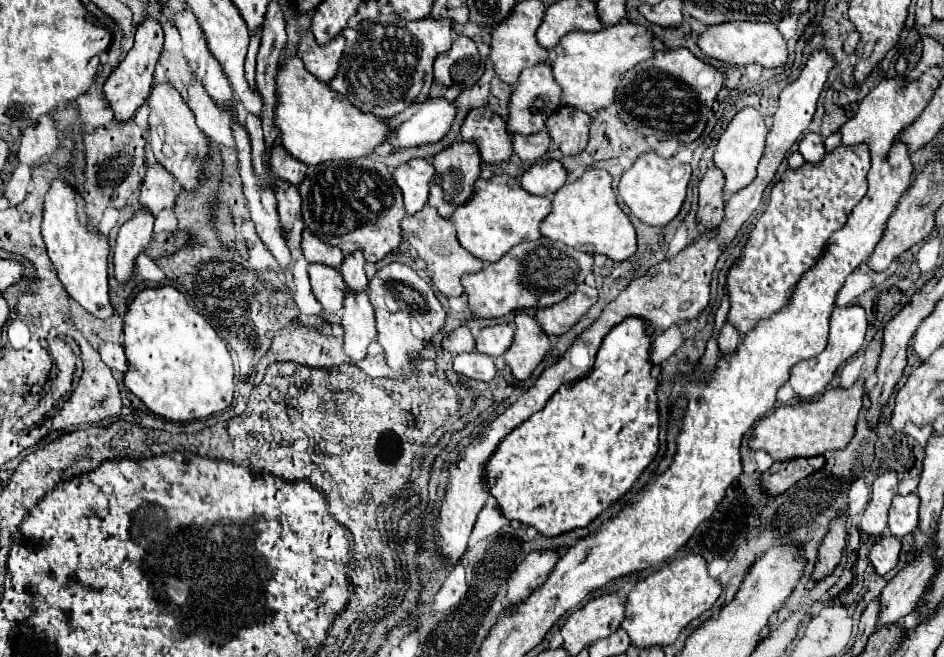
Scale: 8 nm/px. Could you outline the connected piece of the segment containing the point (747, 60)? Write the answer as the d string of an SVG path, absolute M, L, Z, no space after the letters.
M734 21L734 23L722 23L722 25L714 25L708 27L700 39L698 39L698 47L702 49L704 55L718 59L722 63L728 65L750 65L750 63L758 63L762 67L774 69L774 67L782 67L788 61L788 47L784 37L780 35L778 27L772 23L746 23L746 21Z

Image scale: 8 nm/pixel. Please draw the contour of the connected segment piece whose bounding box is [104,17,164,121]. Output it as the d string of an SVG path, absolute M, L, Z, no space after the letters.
M150 17L142 25L138 25L132 49L128 51L126 59L112 71L112 75L108 77L108 81L104 85L104 99L108 101L110 109L114 111L116 121L132 119L136 115L138 107L142 107L144 101L148 99L150 89L152 89L152 79L154 79L154 65L160 57L162 43L164 43L164 31L156 19Z

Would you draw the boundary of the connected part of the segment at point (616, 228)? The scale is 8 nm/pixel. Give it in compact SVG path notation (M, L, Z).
M588 169L574 183L558 189L552 199L552 213L542 221L540 231L552 241L562 241L584 253L602 253L614 261L624 261L636 253L634 225L620 209L612 191L612 175L604 169Z

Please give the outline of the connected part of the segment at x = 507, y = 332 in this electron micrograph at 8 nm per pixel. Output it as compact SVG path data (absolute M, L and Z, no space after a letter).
M506 323L492 325L480 331L476 339L476 351L486 353L490 357L498 357L512 345L512 339L514 339L514 329L510 325Z

